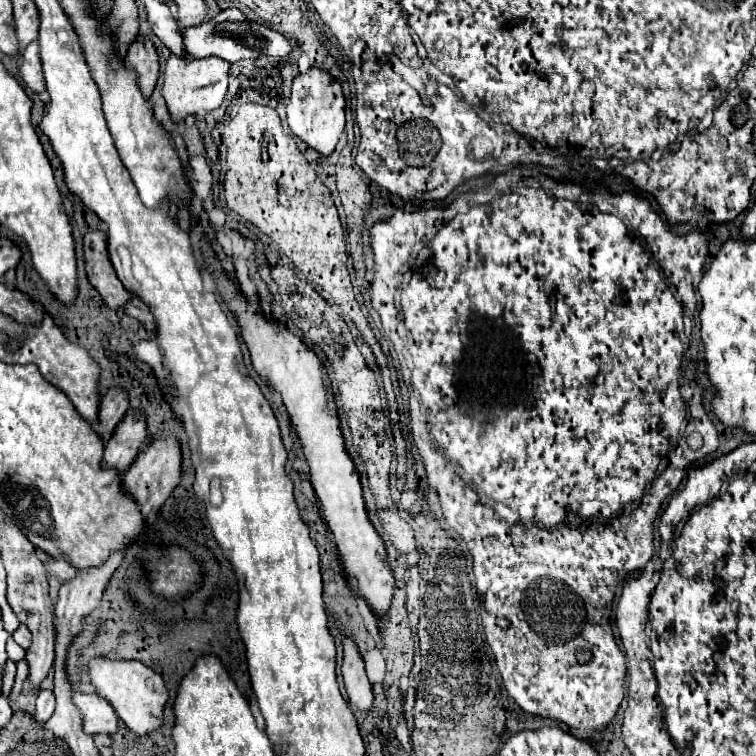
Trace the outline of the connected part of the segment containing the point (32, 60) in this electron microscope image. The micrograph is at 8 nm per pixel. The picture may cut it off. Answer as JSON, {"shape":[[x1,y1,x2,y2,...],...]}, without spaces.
{"shape":[[32,42,24,50,18,72,32,92,36,92,36,94,44,92,44,76,42,76,42,66,40,66,40,56,38,56,38,42]]}

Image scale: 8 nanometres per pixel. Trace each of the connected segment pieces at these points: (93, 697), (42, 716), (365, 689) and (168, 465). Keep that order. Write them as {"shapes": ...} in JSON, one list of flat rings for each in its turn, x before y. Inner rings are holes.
{"shapes":[[[74,694,72,702,82,712,86,734,114,734,118,730,116,712,98,694]],[[40,690,38,692,38,700,36,700,34,720,38,724,44,724,44,722,48,722,52,712,54,712,54,694,50,690]],[[344,640,344,664,342,664,342,678,344,688,348,692,350,704,358,710,368,710,374,702,372,684,364,670,364,660,352,640]],[[156,440,154,444,148,444,148,448,136,458,136,462,130,466,130,470,124,474,122,478,122,490,126,494,130,494,134,498,134,502,140,506,142,510,142,516,144,520,148,518,148,514,154,510,154,508,160,508,170,492,176,488,178,480,180,480,180,444,178,440]]]}

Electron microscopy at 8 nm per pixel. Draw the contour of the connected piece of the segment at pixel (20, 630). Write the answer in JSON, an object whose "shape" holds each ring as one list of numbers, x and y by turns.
{"shape":[[20,624,12,636,14,636,14,640,16,640,24,650,28,650,28,646,30,646,30,636,32,636,32,634,30,634,30,630,28,630,24,624]]}

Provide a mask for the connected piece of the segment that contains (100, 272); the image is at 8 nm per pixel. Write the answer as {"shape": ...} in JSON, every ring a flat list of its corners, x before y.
{"shape":[[88,232,84,236,84,256,86,256,86,272,90,284,100,292,104,302,114,310,120,310,132,294,124,290,122,282,118,280,114,266,106,252,106,234,104,232]]}

